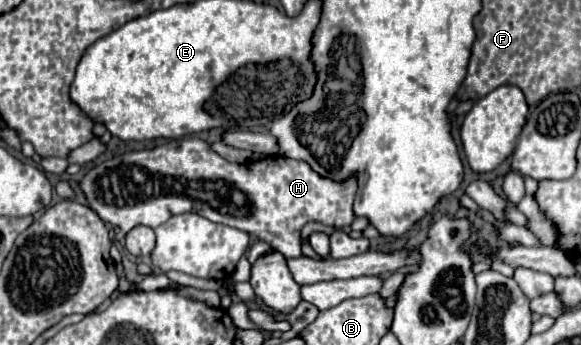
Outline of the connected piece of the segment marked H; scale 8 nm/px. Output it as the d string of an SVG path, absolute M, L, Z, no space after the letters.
M177 139L155 149L143 151L129 151L119 157L111 157L99 165L95 165L85 177L79 181L79 189L85 195L87 205L113 227L119 227L123 235L127 235L137 225L147 225L151 229L165 223L171 215L179 213L199 213L201 217L223 223L249 235L271 243L275 251L283 257L301 257L301 229L307 221L321 221L327 223L327 217L335 217L335 227L349 227L355 219L353 215L353 197L355 197L355 181L335 183L323 177L317 177L303 161L285 159L279 155L261 159L261 161L247 161L245 165L229 163L227 159L219 157L209 149L209 145L201 139Z

